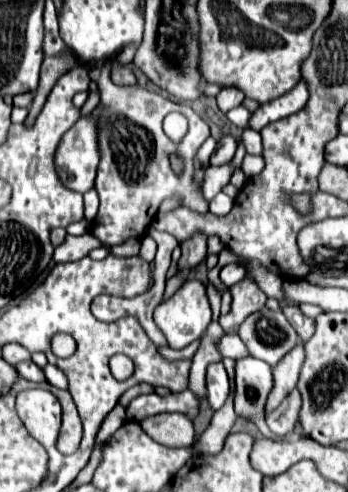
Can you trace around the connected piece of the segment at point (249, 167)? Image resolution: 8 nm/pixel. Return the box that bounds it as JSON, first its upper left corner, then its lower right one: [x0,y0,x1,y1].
[241,155,263,177]

